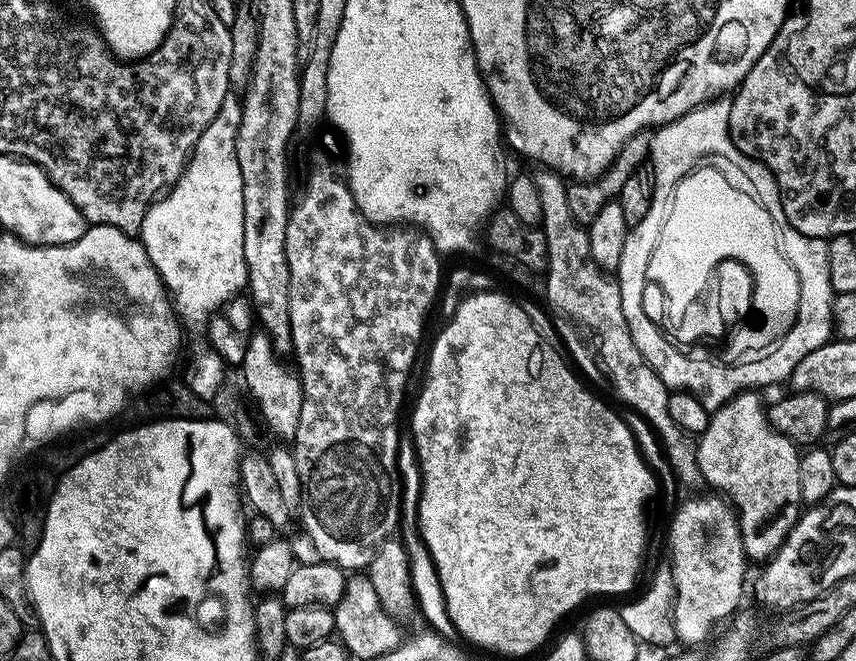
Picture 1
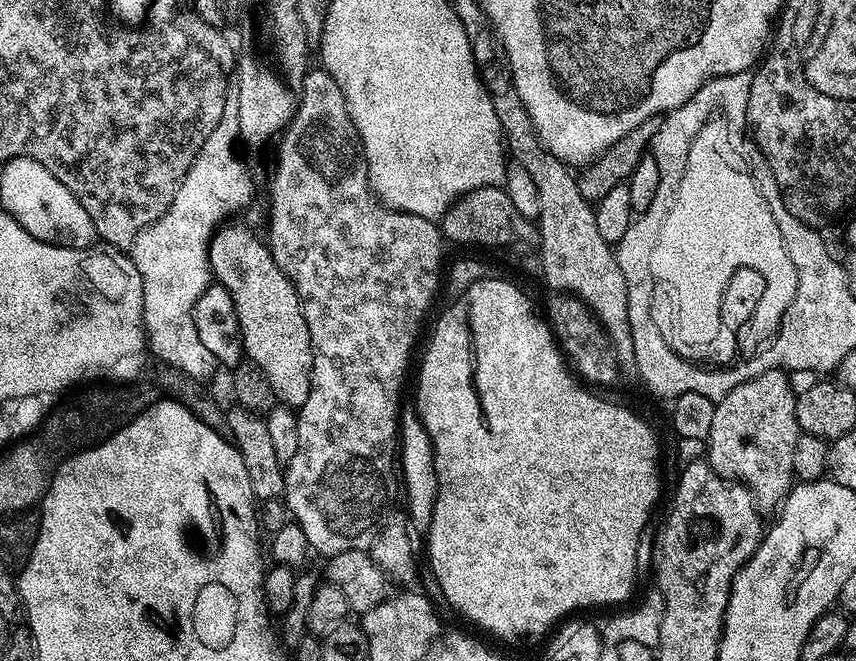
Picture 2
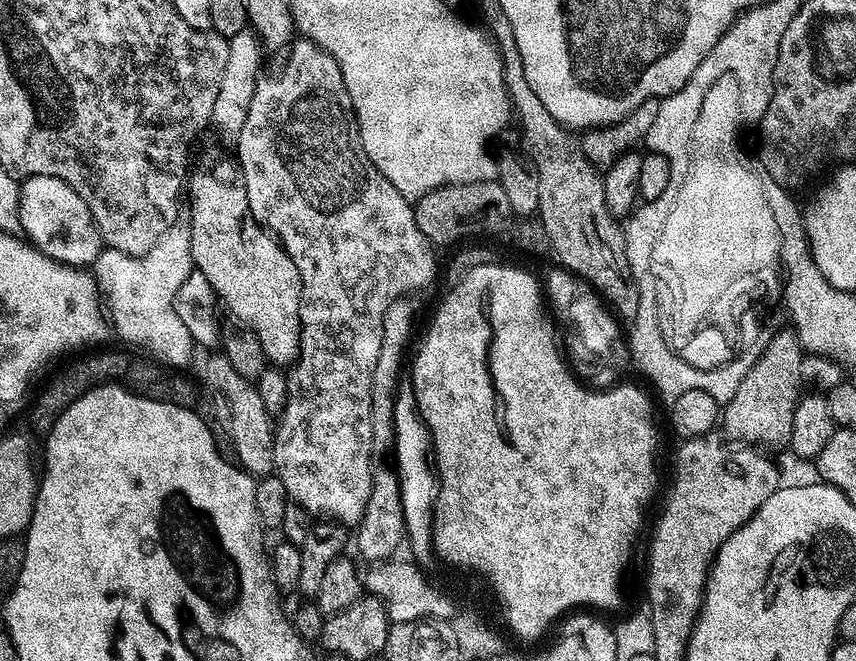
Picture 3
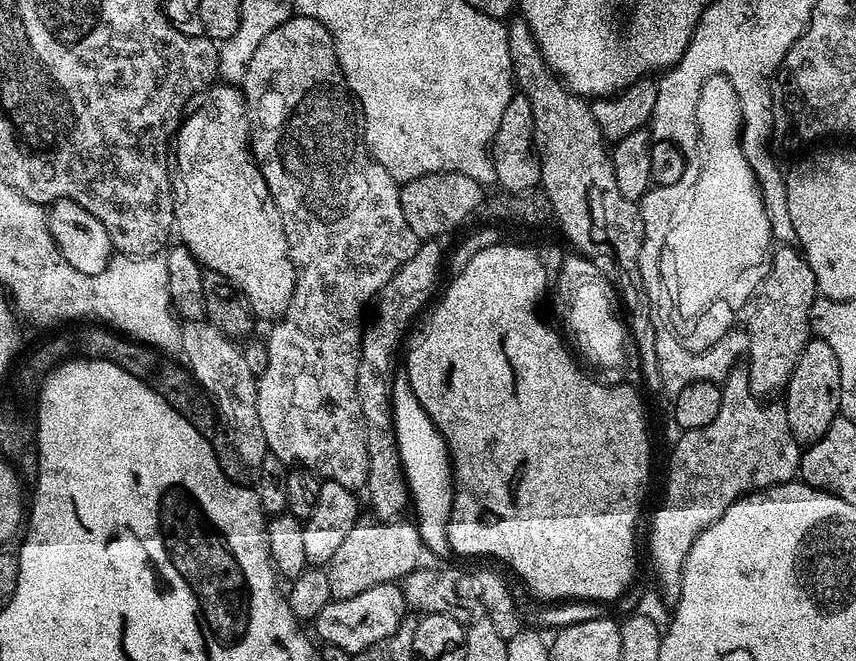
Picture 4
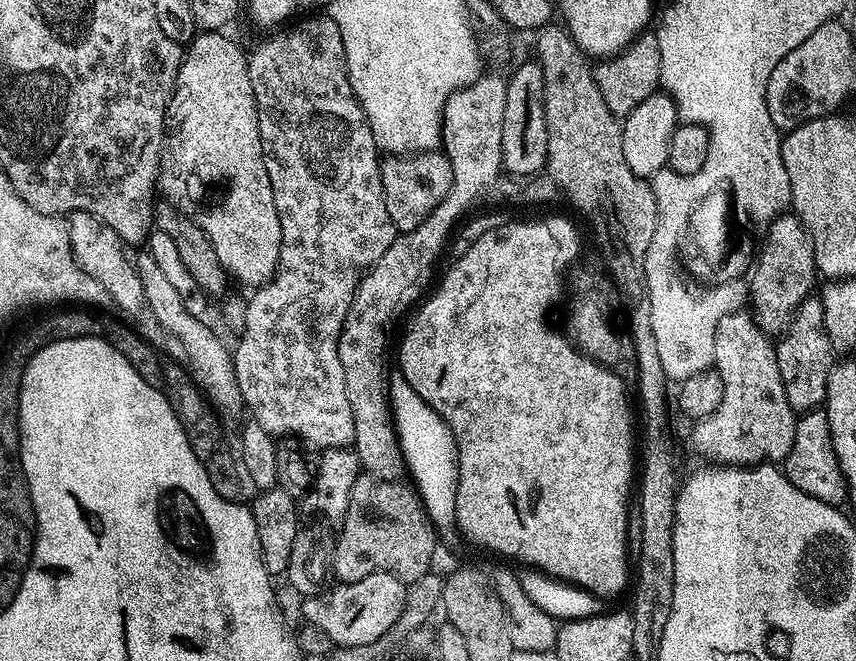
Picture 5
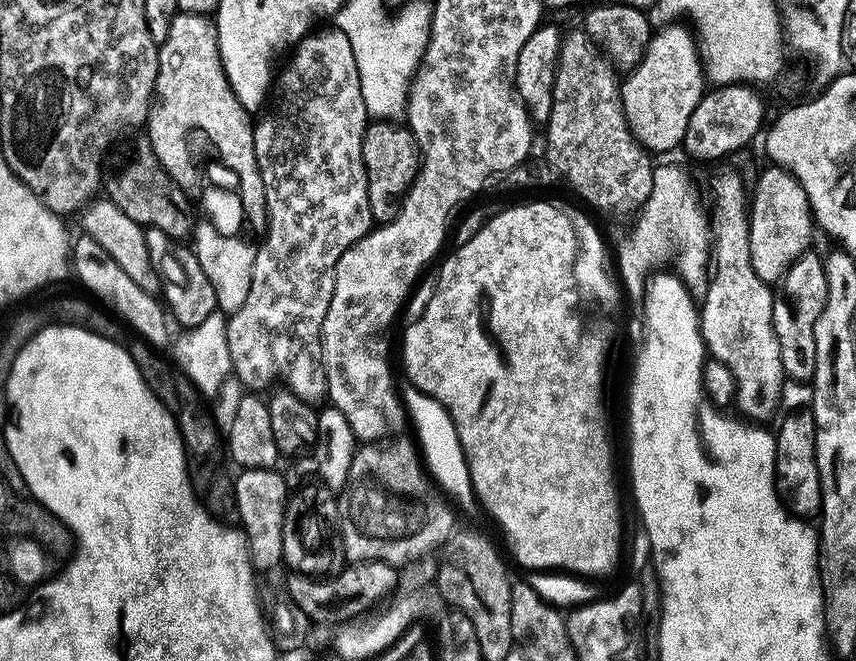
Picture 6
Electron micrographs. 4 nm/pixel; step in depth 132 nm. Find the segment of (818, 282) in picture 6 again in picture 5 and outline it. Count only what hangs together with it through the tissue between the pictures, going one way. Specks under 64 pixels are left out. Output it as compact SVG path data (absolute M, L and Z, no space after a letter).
M813 294L797 306L791 322L775 341L778 374L782 374L786 402L790 402L793 412L797 414L810 412L824 403L826 378L834 363L834 355L832 356L834 343L828 336L825 326L823 302L819 295Z

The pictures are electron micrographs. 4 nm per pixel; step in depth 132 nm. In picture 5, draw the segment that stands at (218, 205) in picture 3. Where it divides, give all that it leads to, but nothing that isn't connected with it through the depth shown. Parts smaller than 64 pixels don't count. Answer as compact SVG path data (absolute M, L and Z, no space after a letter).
M197 31L187 45L172 97L176 99L176 120L180 120L180 140L184 140L184 160L188 160L204 180L224 180L224 184L228 184L228 200L224 200L224 208L216 208L216 212L204 220L202 230L206 230L210 242L214 242L218 262L222 262L233 281L259 286L271 280L278 266L278 254L282 250L282 222L278 222L278 206L274 206L274 190L270 186L270 174L266 174L254 86L248 73L248 56L224 35L228 34Z

